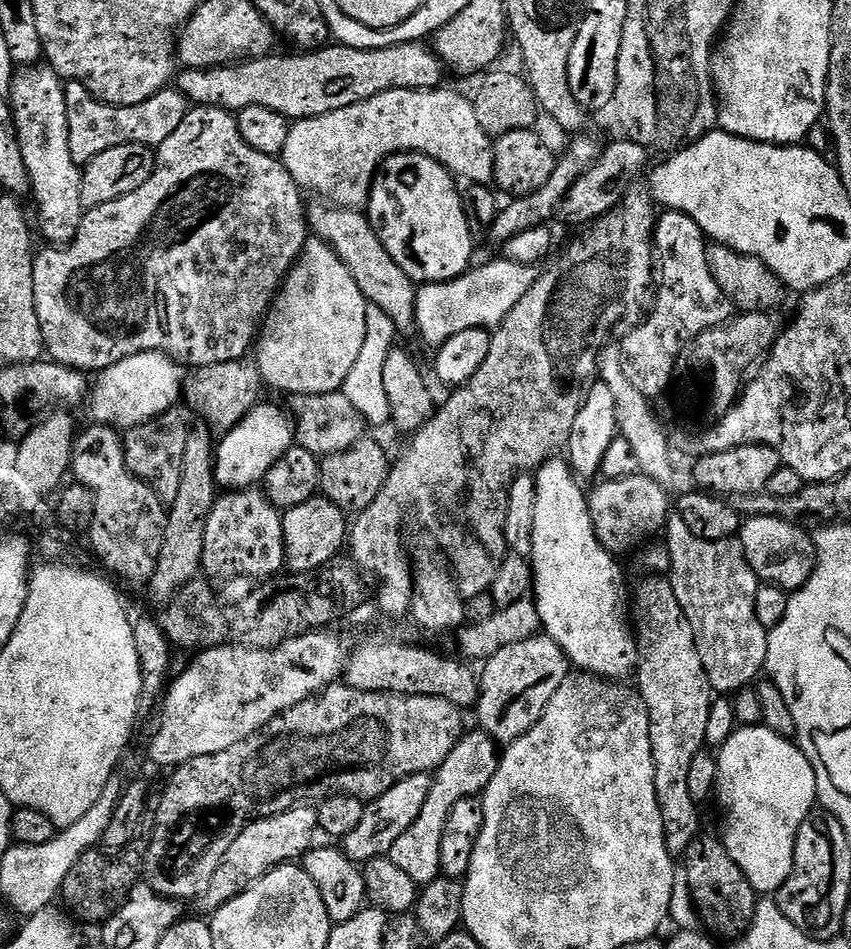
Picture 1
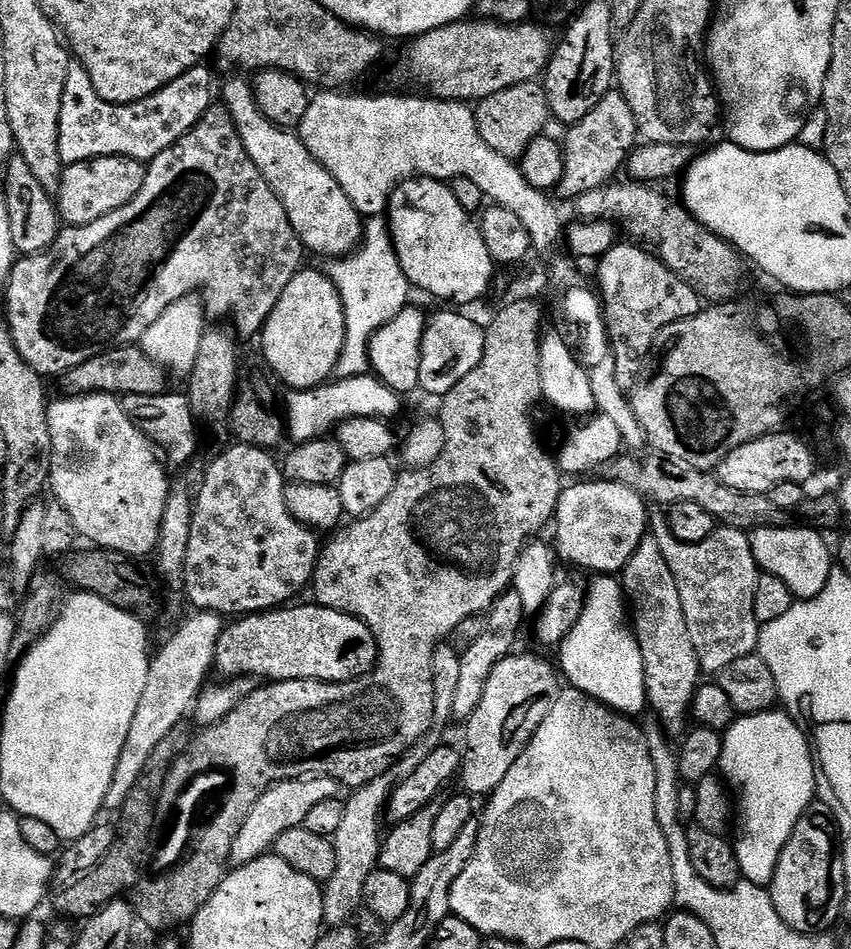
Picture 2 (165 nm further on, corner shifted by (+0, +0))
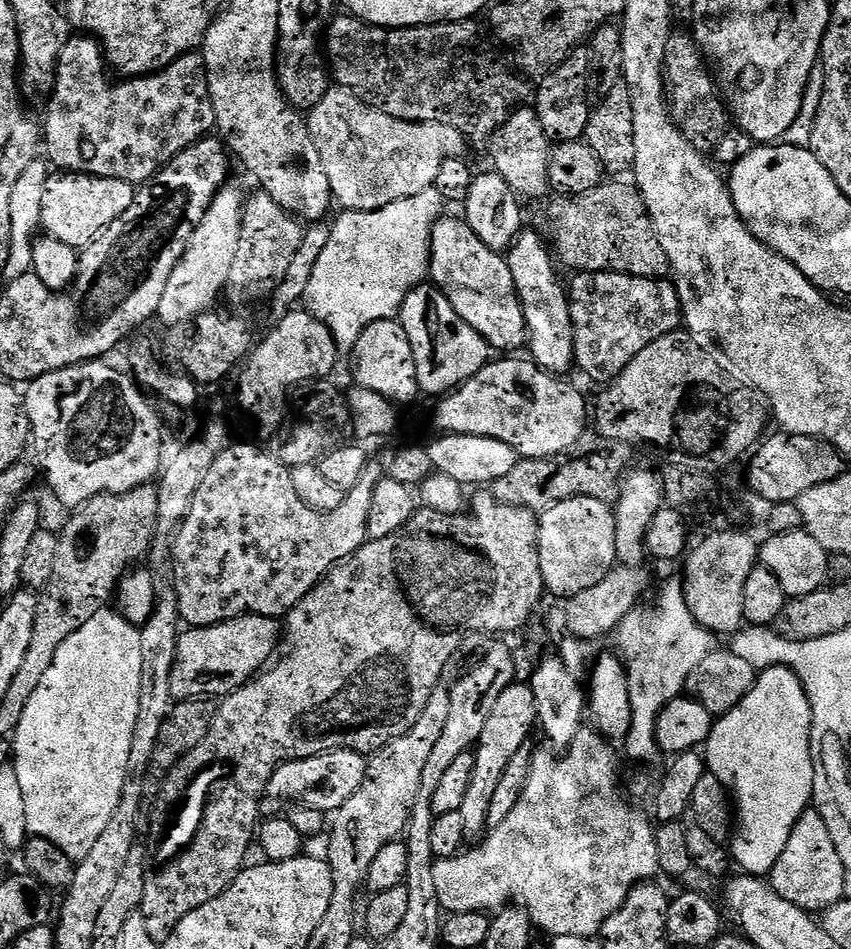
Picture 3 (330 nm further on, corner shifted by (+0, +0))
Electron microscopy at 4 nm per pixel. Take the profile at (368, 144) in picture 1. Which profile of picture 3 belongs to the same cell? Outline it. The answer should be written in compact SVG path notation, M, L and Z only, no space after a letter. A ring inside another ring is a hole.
M339 86L329 87L326 98L322 98L322 102L318 102L318 106L307 113L306 123L320 155L318 163L323 166L326 178L330 178L332 199L344 210L378 211L400 199L422 194L435 185L442 162L465 155L466 141L458 129L445 124L415 124L390 114L382 114L377 108L362 102L347 88Z

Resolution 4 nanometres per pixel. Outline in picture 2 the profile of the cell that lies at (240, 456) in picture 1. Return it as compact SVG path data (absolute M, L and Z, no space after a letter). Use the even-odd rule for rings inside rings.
M375 374L336 380L321 384L318 388L292 390L286 396L286 430L291 439L293 436L296 444L305 444L317 439L321 434L331 433L348 420L372 418L391 421L391 416L396 416L400 412L400 400L401 393L383 384L380 377Z

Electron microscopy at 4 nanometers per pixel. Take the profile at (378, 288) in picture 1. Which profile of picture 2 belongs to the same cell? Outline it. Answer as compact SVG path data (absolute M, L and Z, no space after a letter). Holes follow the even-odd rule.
M247 79L232 80L224 88L223 107L232 116L234 126L242 138L242 146L246 146L246 154L250 154L250 162L258 166L262 178L270 182L270 186L280 196L282 206L290 218L290 226L294 226L294 234L298 234L300 243L309 253L327 258L343 258L352 255L364 239L365 221L360 211L346 198L346 190L338 186L334 174L326 170L306 150L295 131L287 128L275 128L258 110L256 100L252 97L252 85Z

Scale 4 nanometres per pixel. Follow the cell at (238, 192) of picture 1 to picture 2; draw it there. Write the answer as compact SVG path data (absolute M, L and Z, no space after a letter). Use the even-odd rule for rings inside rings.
M223 106L209 108L208 113L200 119L196 127L191 128L178 142L174 142L174 146L162 150L162 154L154 157L147 165L147 170L146 182L142 182L142 190L138 190L138 194L126 206L106 214L106 218L98 218L98 222L90 222L86 226L77 228L65 227L48 251L17 259L14 264L11 279L6 287L6 294L8 294L6 323L12 332L18 353L43 378L63 377L78 366L82 366L82 362L90 362L90 358L109 352L111 348L127 348L135 345L144 337L146 330L150 330L150 326L154 326L154 322L158 322L158 318L166 314L171 304L176 304L184 297L193 295L197 291L195 288L201 288L204 291L204 296L202 295L204 311L211 319L212 316L216 319L213 321L224 322L220 320L233 316L231 327L237 337L259 337L274 306L278 306L278 298L282 298L282 290L290 286L290 278L294 278L302 271L306 249L300 243L298 234L294 234L294 226L290 226L290 218L282 206L280 196L274 192L270 182L262 178L258 166L250 162L250 154L246 154L246 146L242 146L242 138L227 108Z

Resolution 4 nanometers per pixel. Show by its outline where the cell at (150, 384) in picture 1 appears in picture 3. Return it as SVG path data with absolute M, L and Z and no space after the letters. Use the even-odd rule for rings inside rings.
M231 184L224 185L212 199L210 210L203 216L203 224L199 224L194 230L178 266L174 266L174 274L170 274L170 282L166 282L162 302L156 311L158 320L164 326L181 324L209 311L215 305L212 303L215 302L216 295L225 291L230 262L234 262L234 254L238 250L243 201L244 194Z

